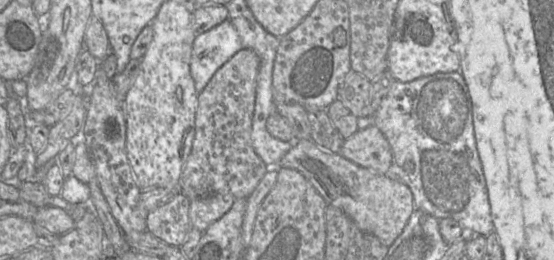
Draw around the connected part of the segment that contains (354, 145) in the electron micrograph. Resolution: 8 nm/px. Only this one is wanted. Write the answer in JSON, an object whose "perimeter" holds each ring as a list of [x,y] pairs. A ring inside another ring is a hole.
{"perimeter":[[[374,124],[345,139],[340,155],[363,168],[384,175],[394,162],[388,140]]]}

